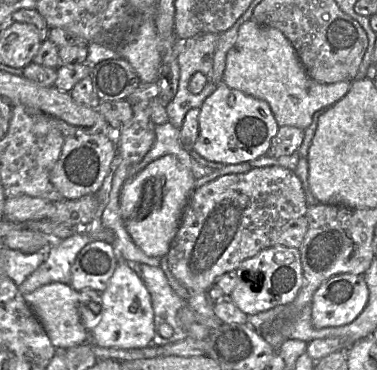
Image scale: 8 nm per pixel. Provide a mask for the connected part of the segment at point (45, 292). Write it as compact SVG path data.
M52 282L23 296L45 329L54 348L67 349L88 343L89 331L84 327L78 311L79 293L69 284Z

